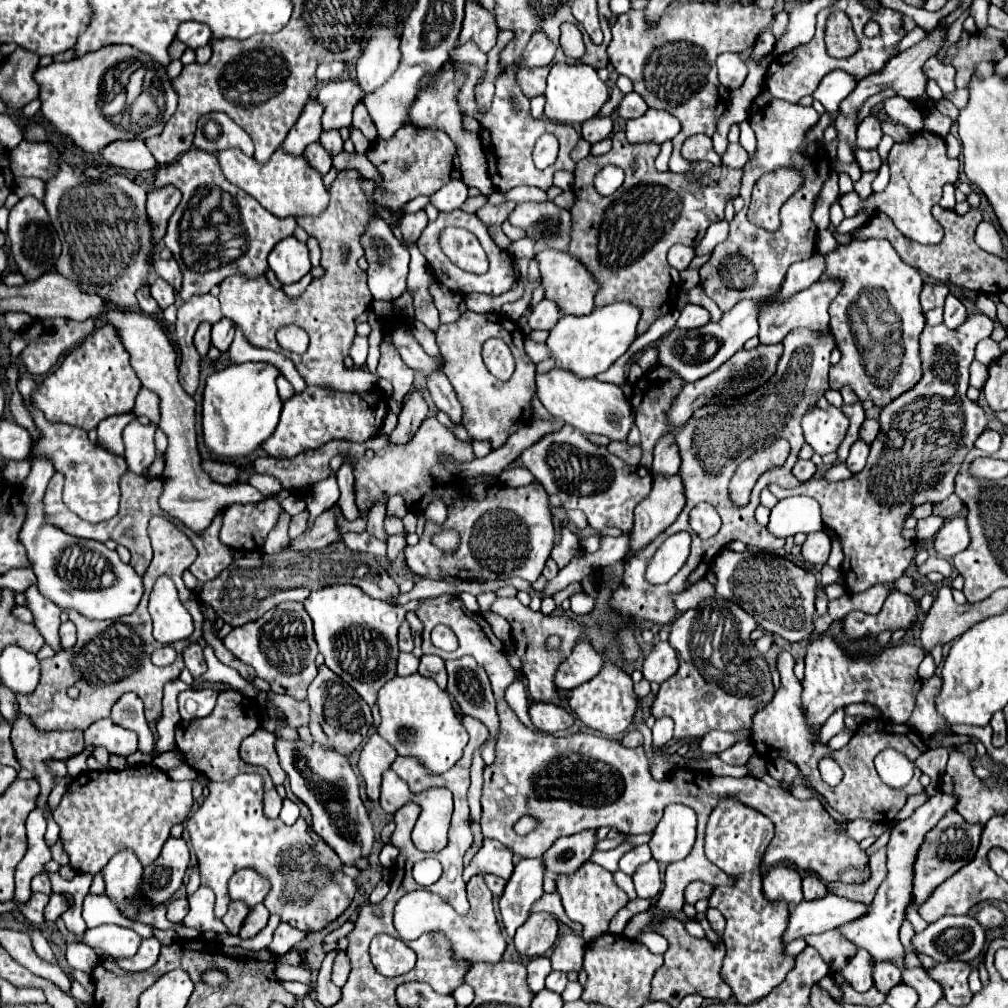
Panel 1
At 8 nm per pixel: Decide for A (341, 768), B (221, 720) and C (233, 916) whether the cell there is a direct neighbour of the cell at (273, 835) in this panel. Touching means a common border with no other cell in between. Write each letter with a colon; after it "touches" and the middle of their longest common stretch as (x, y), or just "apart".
A: touches (328, 844)
B: touches (263, 790)
C: touches (227, 909)

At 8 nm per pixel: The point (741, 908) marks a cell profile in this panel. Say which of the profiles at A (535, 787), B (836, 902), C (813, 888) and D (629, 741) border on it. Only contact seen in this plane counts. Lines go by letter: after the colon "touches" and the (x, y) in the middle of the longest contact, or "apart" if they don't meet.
A: touches (712, 861)
B: touches (785, 928)
C: apart
D: apart

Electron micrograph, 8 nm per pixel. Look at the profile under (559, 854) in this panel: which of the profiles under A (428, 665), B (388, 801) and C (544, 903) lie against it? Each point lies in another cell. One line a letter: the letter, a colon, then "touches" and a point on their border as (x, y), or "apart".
A: apart
B: apart
C: apart

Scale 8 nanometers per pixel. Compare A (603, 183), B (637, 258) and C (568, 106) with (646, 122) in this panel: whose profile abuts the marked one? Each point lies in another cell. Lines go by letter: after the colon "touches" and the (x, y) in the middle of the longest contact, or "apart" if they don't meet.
A: apart
B: touches (639, 142)
C: apart

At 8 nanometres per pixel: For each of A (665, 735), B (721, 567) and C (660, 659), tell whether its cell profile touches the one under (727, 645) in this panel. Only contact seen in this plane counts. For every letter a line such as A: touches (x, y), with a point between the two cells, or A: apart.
A: touches (672, 720)
B: touches (739, 607)
C: touches (676, 662)

